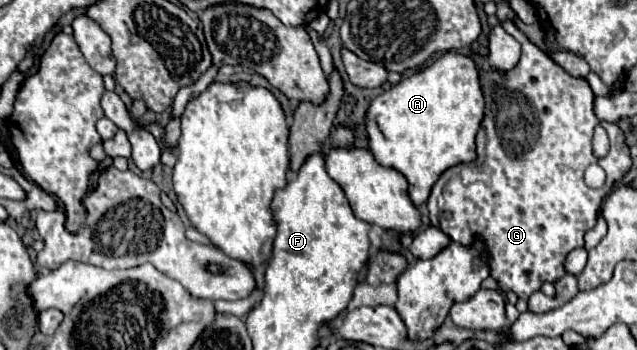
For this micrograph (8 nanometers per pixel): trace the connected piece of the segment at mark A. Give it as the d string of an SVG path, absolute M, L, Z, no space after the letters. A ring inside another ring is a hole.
M449 51L371 101L365 113L369 149L377 163L403 173L413 205L421 207L445 169L477 159L475 135L483 109L485 101L475 63L461 53Z

